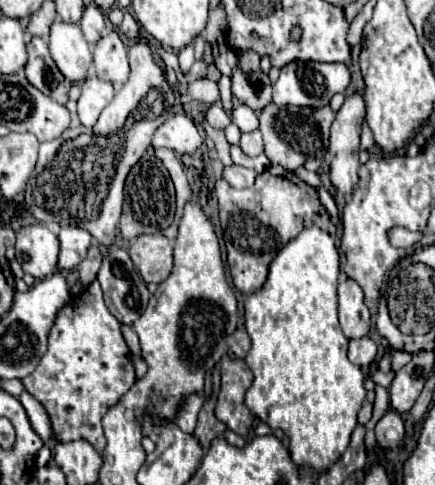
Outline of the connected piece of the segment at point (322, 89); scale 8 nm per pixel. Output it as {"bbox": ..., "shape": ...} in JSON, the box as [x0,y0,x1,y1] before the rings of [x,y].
{"bbox":[274,62,350,108],"shape":[[[290,62],[280,70],[280,78],[274,84],[274,104],[278,106],[308,106],[324,108],[330,104],[336,92],[344,92],[350,84],[350,70],[346,64],[322,64],[322,62]]]}

